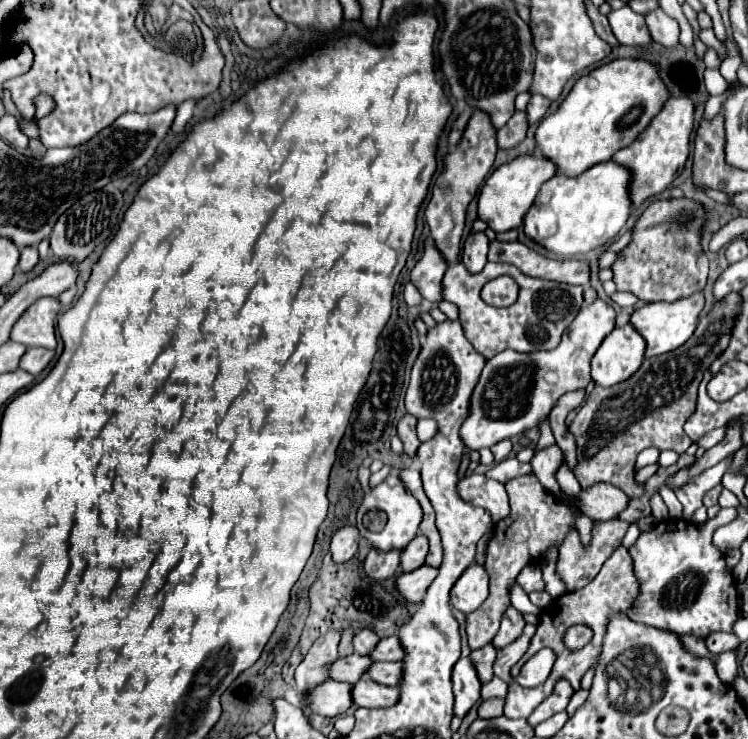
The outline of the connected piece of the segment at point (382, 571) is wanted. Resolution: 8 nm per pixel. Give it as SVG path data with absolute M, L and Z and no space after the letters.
M371 548L371 552L365 558L365 574L369 574L375 580L387 580L397 572L399 562L401 562L401 550L383 552Z

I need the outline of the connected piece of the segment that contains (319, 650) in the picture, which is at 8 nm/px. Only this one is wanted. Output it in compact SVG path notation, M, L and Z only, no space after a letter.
M331 630L323 636L319 636L311 650L307 652L307 656L303 658L303 662L297 666L295 670L295 682L299 688L299 696L301 700L305 698L307 690L311 690L313 686L329 680L327 674L327 666L339 658L337 654L337 644L341 640L341 632L339 630Z

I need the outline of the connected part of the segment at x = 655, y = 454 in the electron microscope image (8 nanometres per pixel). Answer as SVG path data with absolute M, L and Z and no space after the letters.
M647 448L643 450L639 456L637 456L637 462L635 462L635 468L643 468L647 464L655 464L659 458L659 450L657 448Z

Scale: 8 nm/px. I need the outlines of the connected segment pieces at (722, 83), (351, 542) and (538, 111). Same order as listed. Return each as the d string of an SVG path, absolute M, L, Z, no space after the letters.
M707 68L704 72L703 81L710 96L721 95L725 92L727 82L720 74L719 69Z
M353 526L339 528L331 538L331 556L333 562L343 564L351 560L357 554L357 542L359 542L359 530Z
M539 94L531 96L531 100L529 100L529 104L527 104L527 110L525 110L525 114L527 114L527 124L539 122L539 120L545 116L549 104L551 104L551 102L545 100L545 98L541 98Z

